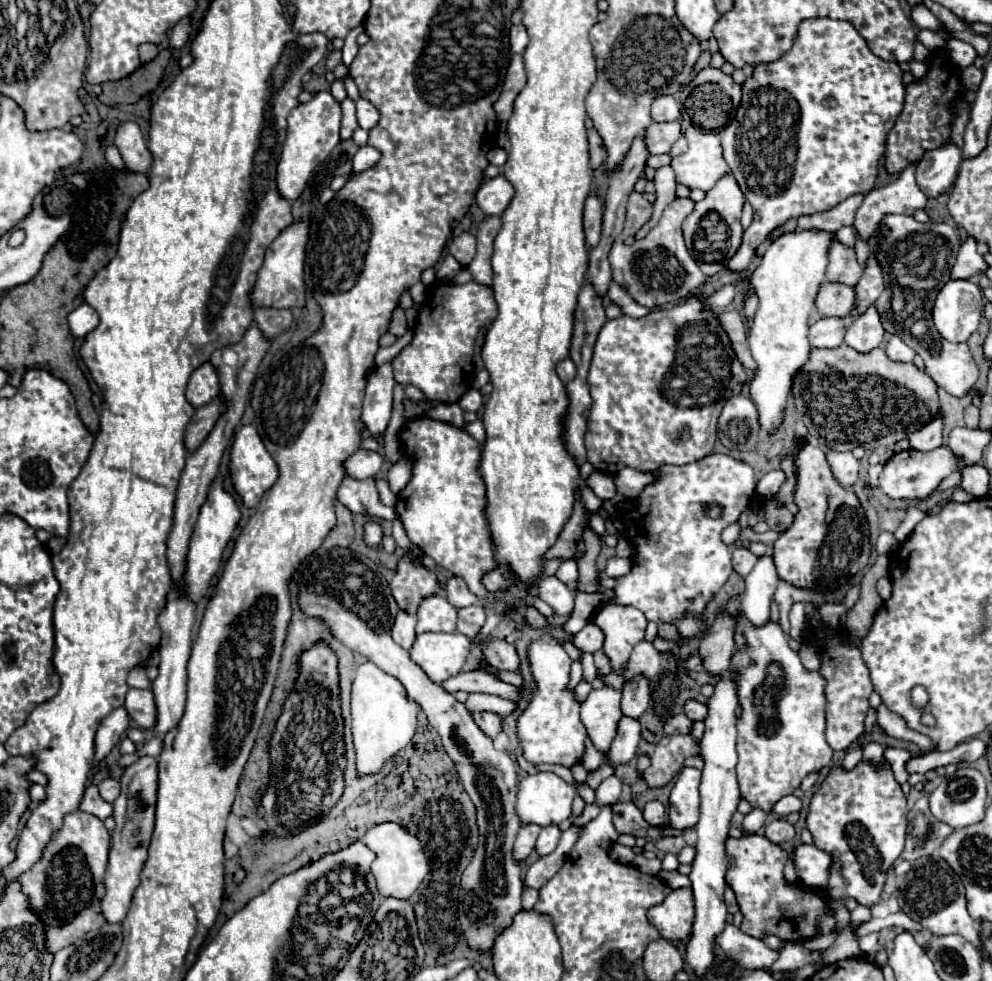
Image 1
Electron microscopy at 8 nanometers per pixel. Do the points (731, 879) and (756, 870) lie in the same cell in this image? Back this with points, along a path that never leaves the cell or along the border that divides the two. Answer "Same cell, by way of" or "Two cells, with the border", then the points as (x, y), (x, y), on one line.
Same cell, by way of (742, 874)

